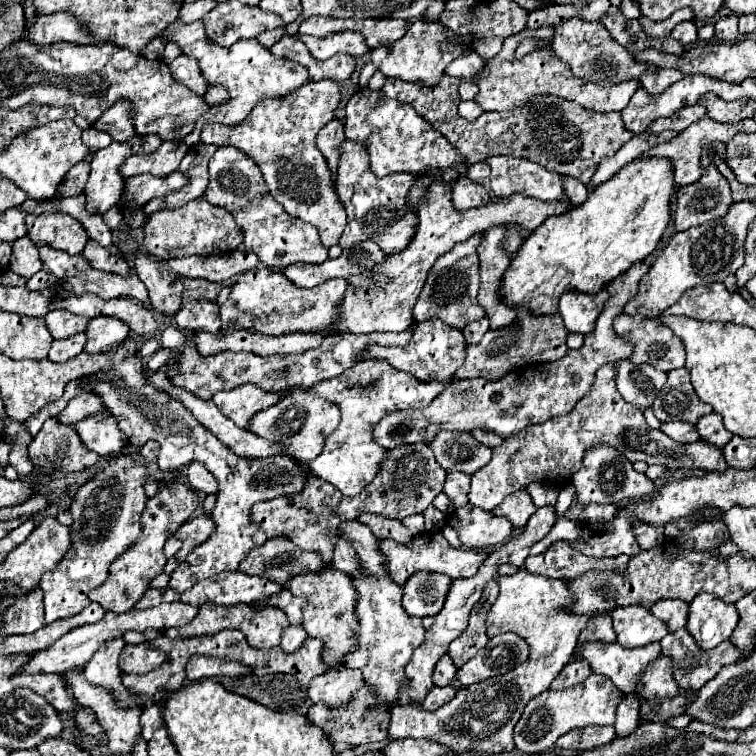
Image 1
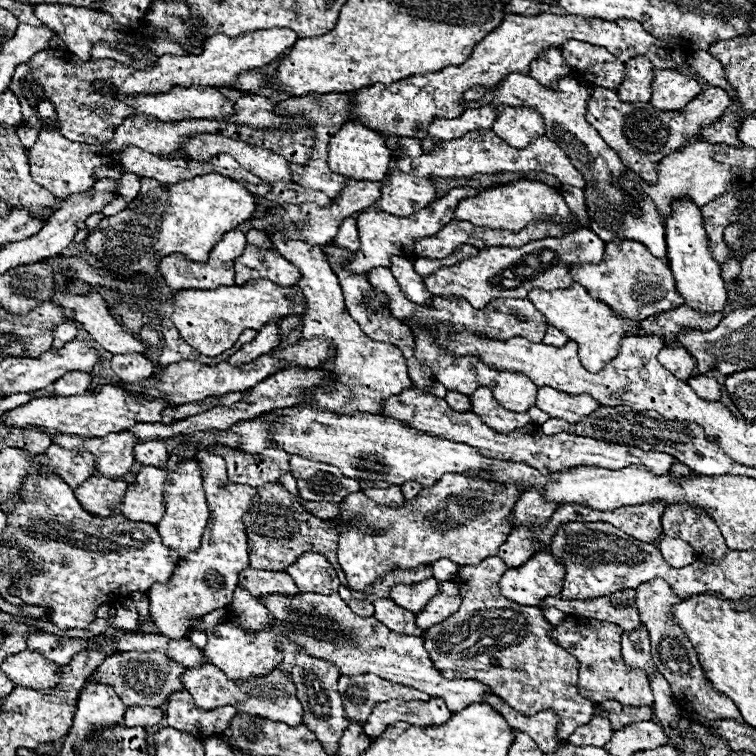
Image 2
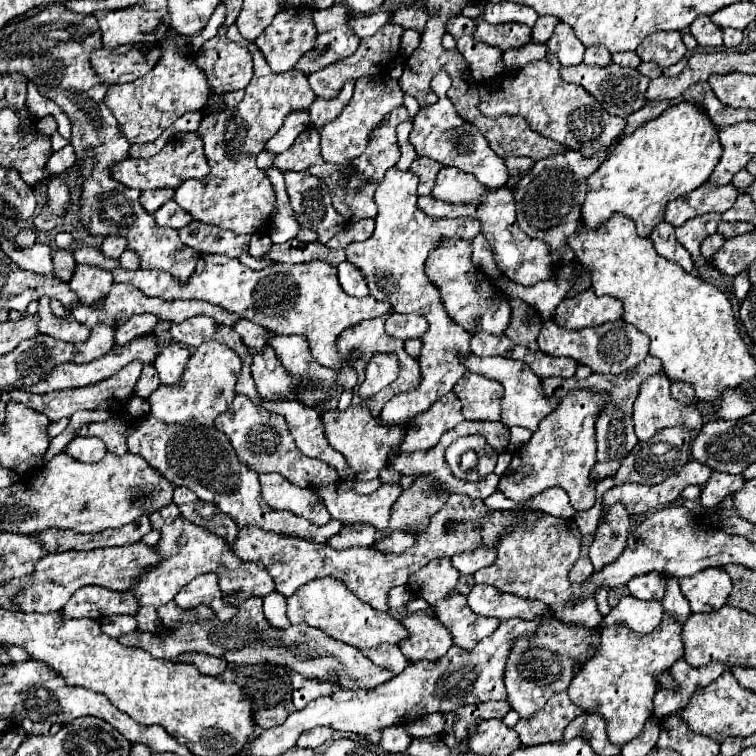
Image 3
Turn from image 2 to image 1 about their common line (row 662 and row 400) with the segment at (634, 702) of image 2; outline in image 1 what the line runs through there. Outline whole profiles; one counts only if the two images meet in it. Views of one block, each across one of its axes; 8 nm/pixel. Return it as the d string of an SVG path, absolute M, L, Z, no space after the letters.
M606 364L598 372L600 380L594 380L590 394L586 394L570 414L552 418L550 422L538 426L528 426L492 450L492 460L472 476L472 488L468 494L470 504L482 510L492 510L506 496L526 488L530 482L556 478L570 480L570 476L582 466L584 452L600 442L614 446L630 462L644 460L646 464L662 464L670 470L700 468L708 472L722 472L728 468L720 448L710 446L704 440L698 440L694 444L680 444L660 430L652 430L646 424L642 410L638 410L638 406L630 406L616 390L614 364Z

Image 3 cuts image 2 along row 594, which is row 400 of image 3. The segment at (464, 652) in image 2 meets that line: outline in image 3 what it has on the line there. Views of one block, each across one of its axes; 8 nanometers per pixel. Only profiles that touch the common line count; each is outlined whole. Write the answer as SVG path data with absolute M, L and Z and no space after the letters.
M466 372L454 386L458 394L464 394L464 418L466 420L500 420L504 386L480 374Z

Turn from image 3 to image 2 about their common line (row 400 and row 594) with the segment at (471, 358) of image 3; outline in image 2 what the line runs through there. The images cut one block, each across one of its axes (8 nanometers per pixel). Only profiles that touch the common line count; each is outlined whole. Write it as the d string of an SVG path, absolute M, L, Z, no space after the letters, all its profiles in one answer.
M550 552L534 554L526 564L502 574L500 592L522 606L538 606L546 596L558 596L564 568Z

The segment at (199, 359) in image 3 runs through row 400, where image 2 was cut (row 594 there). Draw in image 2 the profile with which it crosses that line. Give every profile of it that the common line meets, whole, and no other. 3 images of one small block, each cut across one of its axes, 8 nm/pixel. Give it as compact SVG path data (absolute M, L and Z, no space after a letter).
M198 448L194 460L198 462L202 472L206 502L210 508L208 526L204 528L200 548L196 548L194 552L190 552L190 556L184 556L176 564L166 584L152 584L148 592L152 620L160 628L160 634L168 638L184 638L194 616L204 616L212 610L226 608L238 584L238 574L248 568L248 546L242 514L248 510L256 490L230 484L226 480L226 464L222 456L216 456L206 448Z

